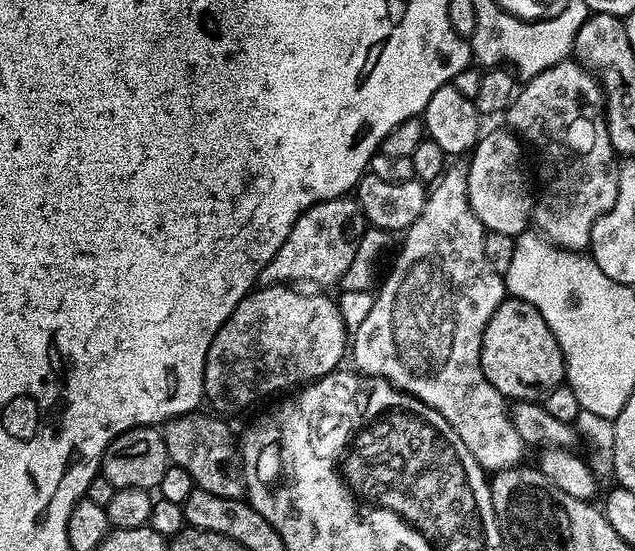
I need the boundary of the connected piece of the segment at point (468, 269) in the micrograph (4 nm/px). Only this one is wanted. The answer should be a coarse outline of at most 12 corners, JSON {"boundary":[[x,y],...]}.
{"boundary":[[447,168],[353,368],[435,409],[496,474],[524,452],[484,375],[506,300],[467,170]]}

